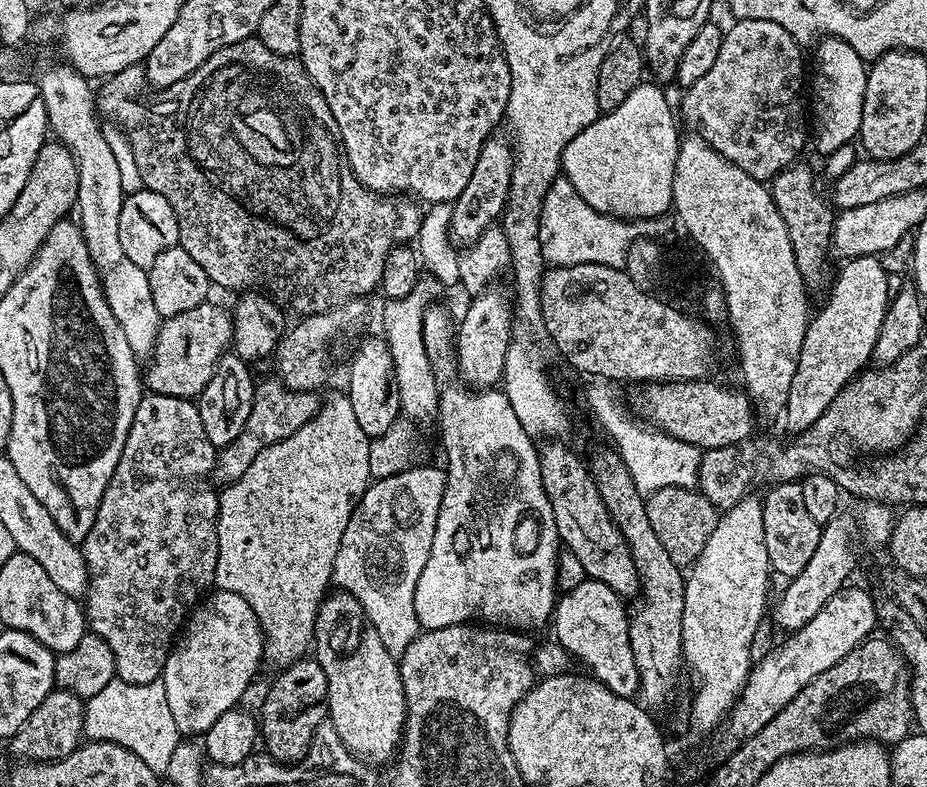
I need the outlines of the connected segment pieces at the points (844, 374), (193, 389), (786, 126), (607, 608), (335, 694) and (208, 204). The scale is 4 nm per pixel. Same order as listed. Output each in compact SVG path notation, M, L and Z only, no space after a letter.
M857 256L845 261L838 278L833 281L826 304L808 323L803 338L798 367L790 384L782 425L787 435L800 435L822 416L826 406L842 389L862 372L872 360L873 348L881 330L882 319L888 312L892 285L879 257Z
M212 303L199 304L194 306L194 310L186 310L186 314L174 314L161 323L152 355L147 361L146 388L149 393L196 398L206 382L210 382L216 363L233 343L229 309L227 312Z
M754 18L753 20L736 20L733 23L733 28L730 27L725 31L724 37L722 38L722 47L718 50L718 59L714 61L714 66L711 70L705 74L701 80L698 82L694 82L694 86L690 86L684 93L684 120L686 123L689 124L689 129L694 130L695 135L701 136L701 138L708 143L714 151L718 154L722 154L722 158L726 158L728 161L731 162L734 166L738 166L738 170L746 170L746 174L750 174L750 178L754 178L755 180L761 182L771 182L773 178L775 178L782 170L786 170L790 165L797 163L801 159L800 151L803 150L804 144L805 148L806 145L809 143L810 140L810 120L809 117L806 115L806 64L804 68L804 56L800 53L800 48L796 45L796 40L794 37L791 36L789 29L785 27L785 25L779 24L778 22L770 22L769 20L763 20L762 18Z
M584 579L573 589L565 591L556 601L554 609L554 625L556 624L555 643L561 644L573 661L585 664L589 668L591 679L607 686L611 692L619 696L635 697L640 691L640 675L634 662L634 654L630 646L630 634L628 633L629 609L624 609L625 601L610 586L606 586L597 580Z
M346 591L333 592L320 602L314 637L314 659L326 674L327 719L354 755L372 766L387 765L397 755L406 719L400 665L370 625L358 598Z
M259 38L239 40L218 50L213 56L206 58L206 62L202 62L202 66L198 66L198 70L191 72L185 80L179 80L163 89L159 93L160 100L152 100L151 91L144 92L146 72L138 64L126 66L126 70L107 77L101 84L104 85L101 88L97 87L94 92L99 115L124 131L124 137L134 150L134 162L138 162L138 174L142 174L144 187L154 194L162 194L162 198L170 202L174 218L178 218L179 247L184 248L186 254L190 254L190 258L194 258L194 262L202 266L202 270L206 270L209 281L215 287L217 284L220 288L259 290L289 313L292 311L296 313L294 315L302 318L313 316L316 313L328 312L347 300L367 297L367 292L377 291L390 250L407 245L420 235L421 205L407 195L372 192L369 188L364 188L362 182L358 182L344 156L344 146L340 143L334 114L330 114L330 106L322 90L318 90L318 86L299 59L279 56L266 50Z

